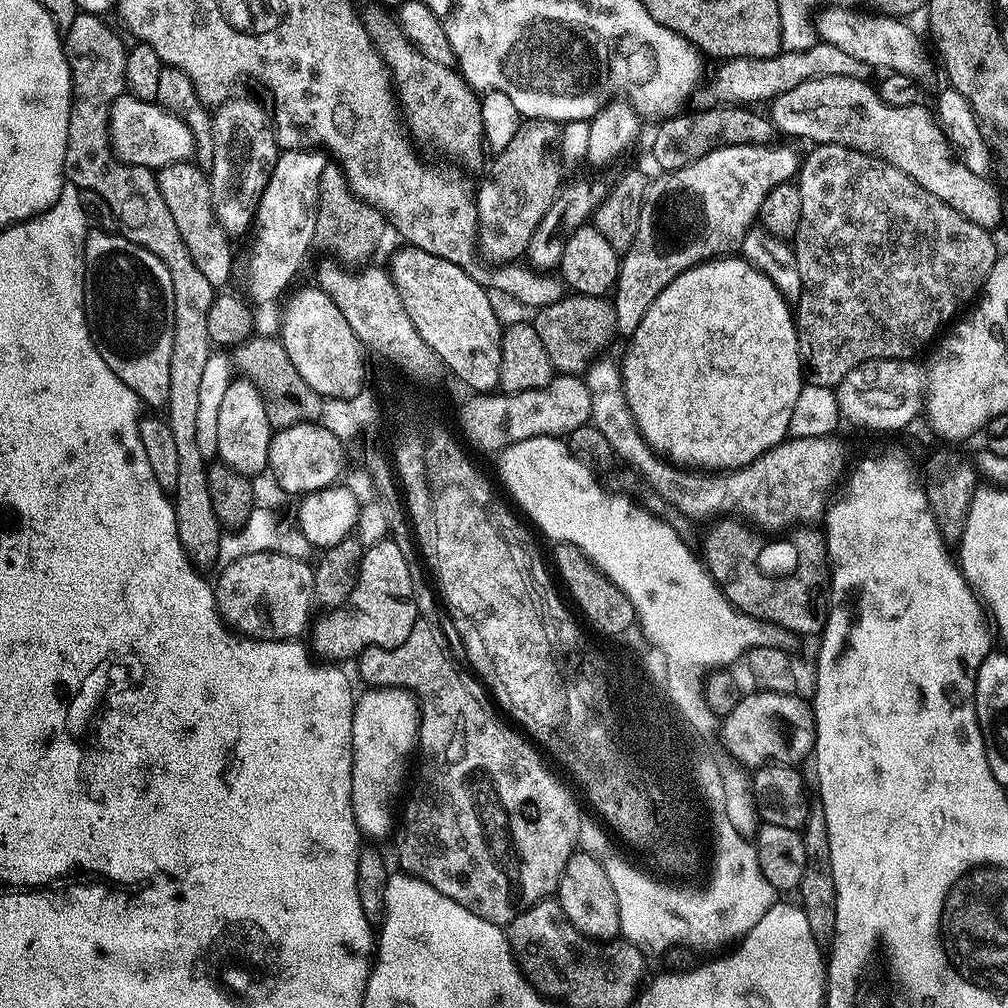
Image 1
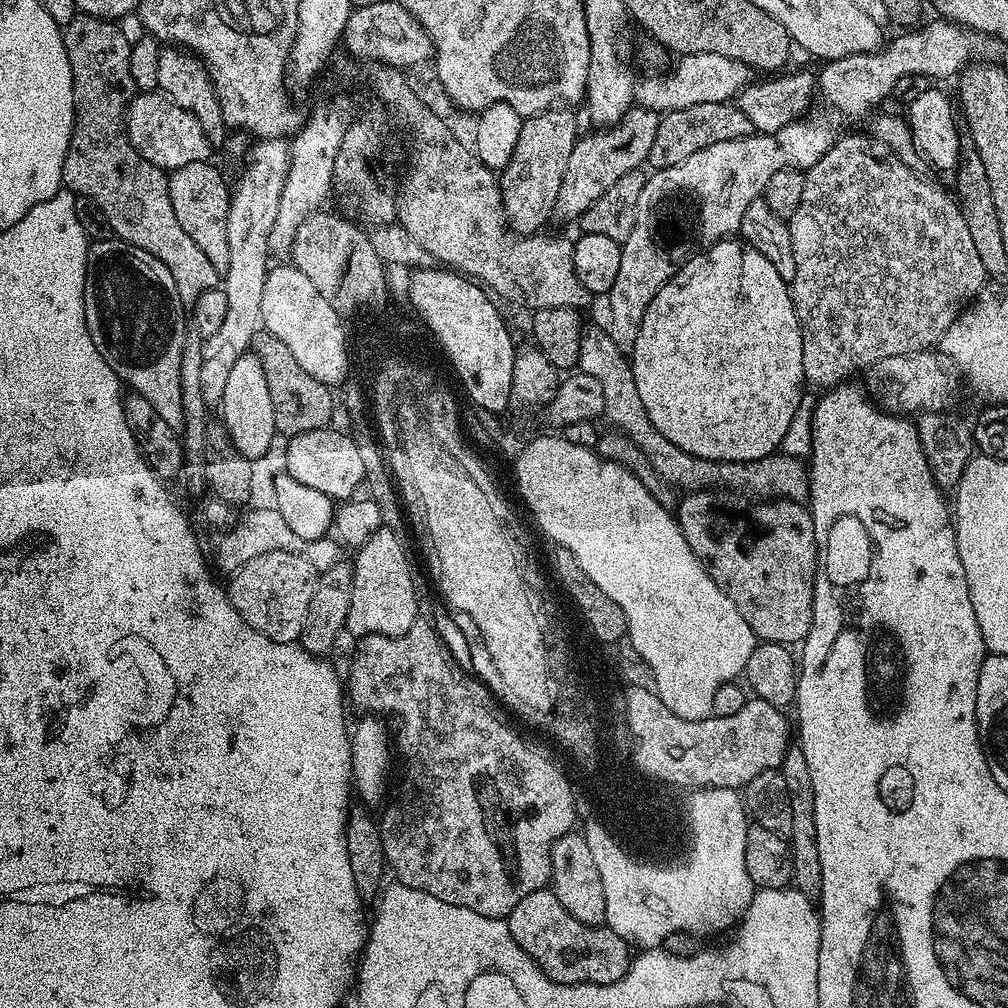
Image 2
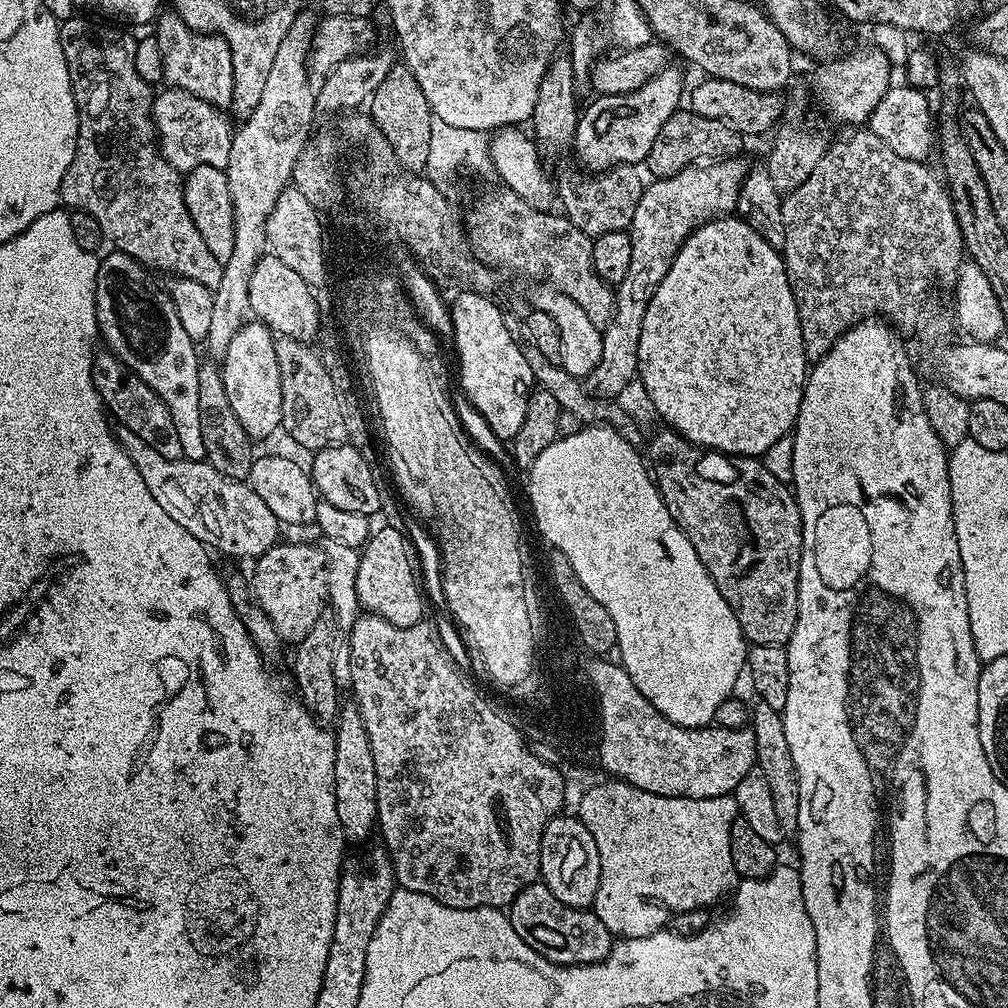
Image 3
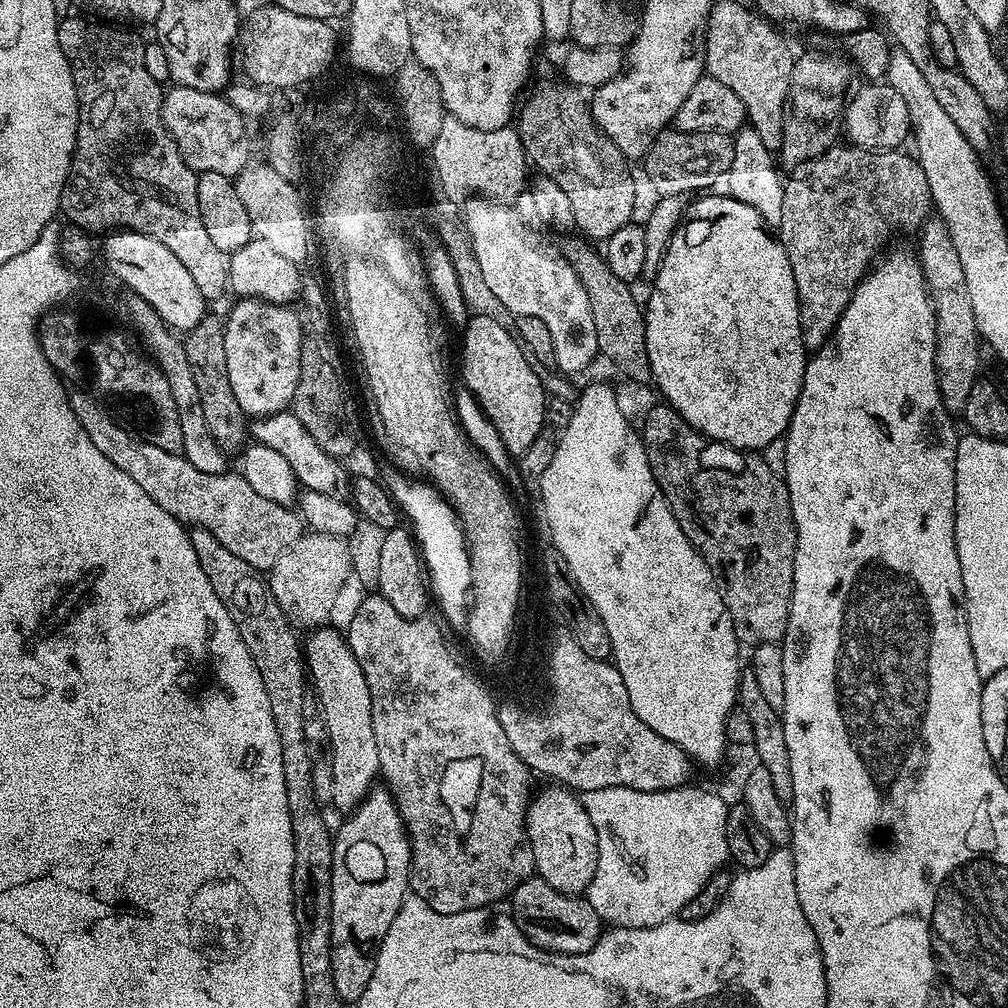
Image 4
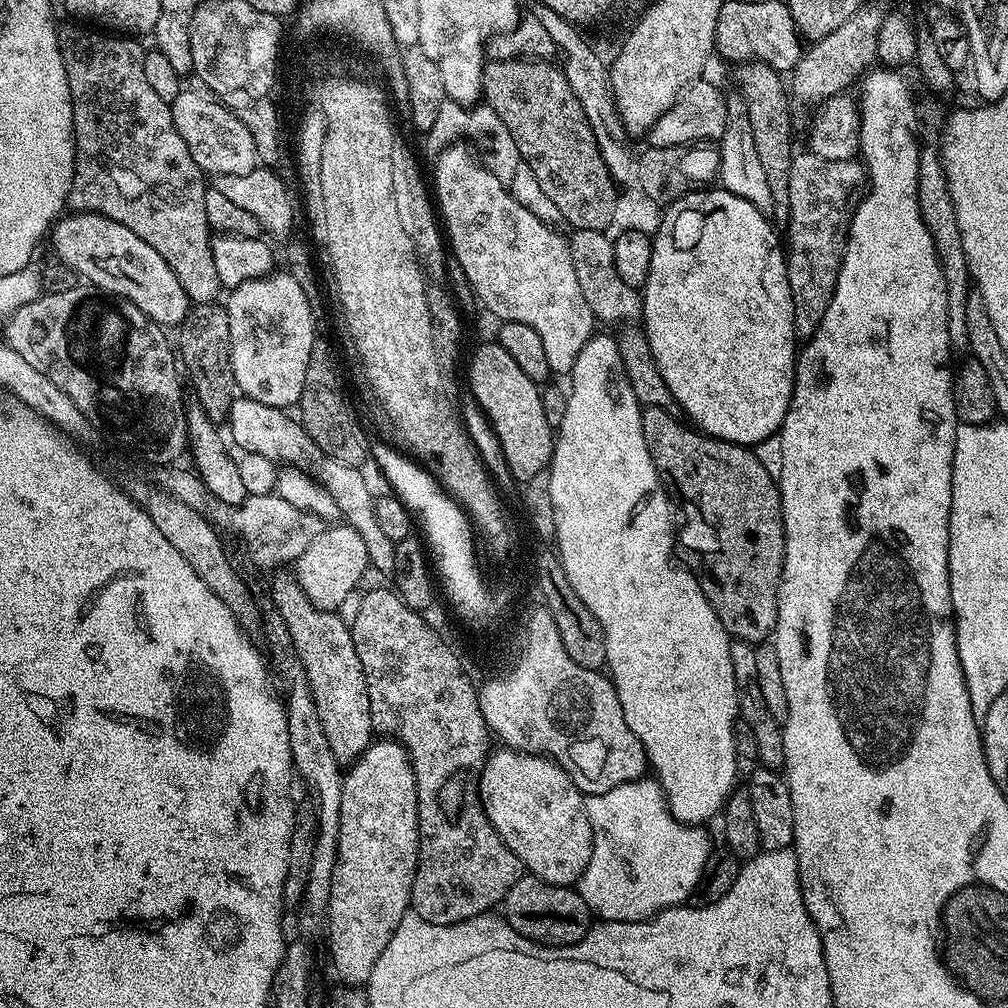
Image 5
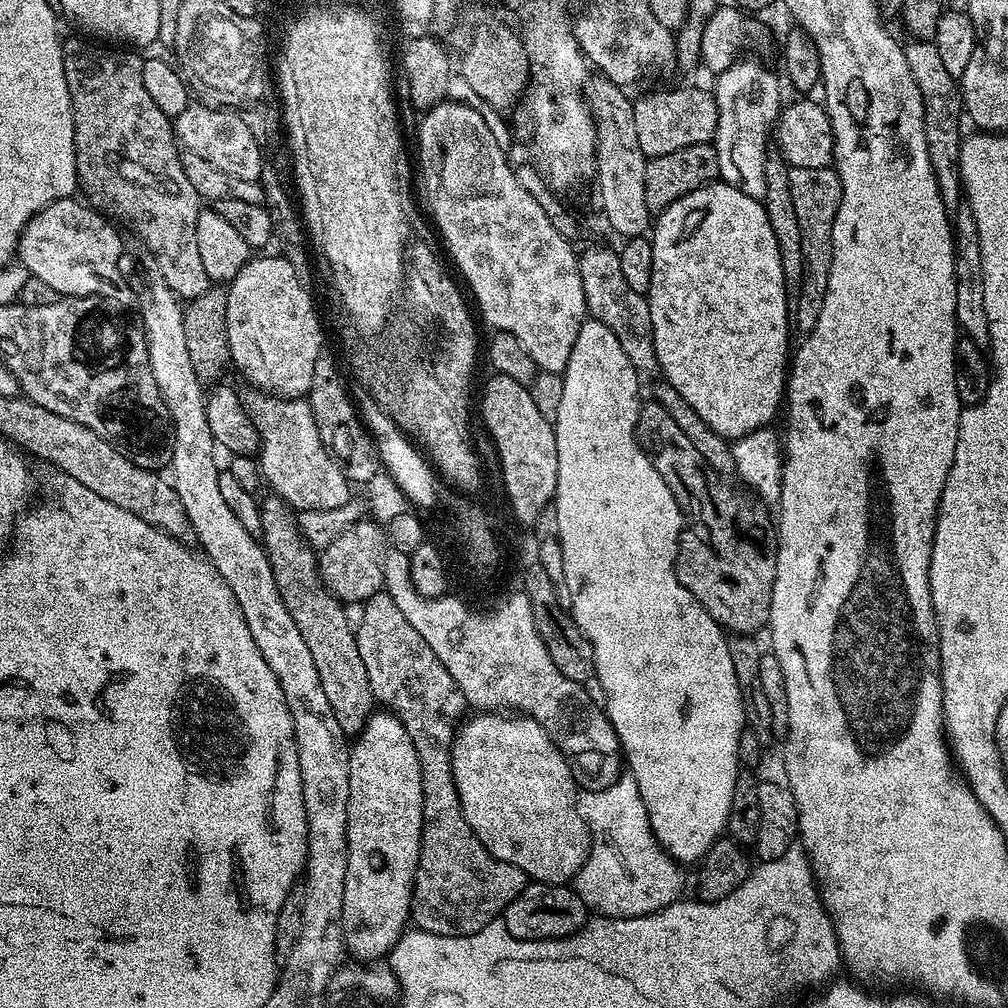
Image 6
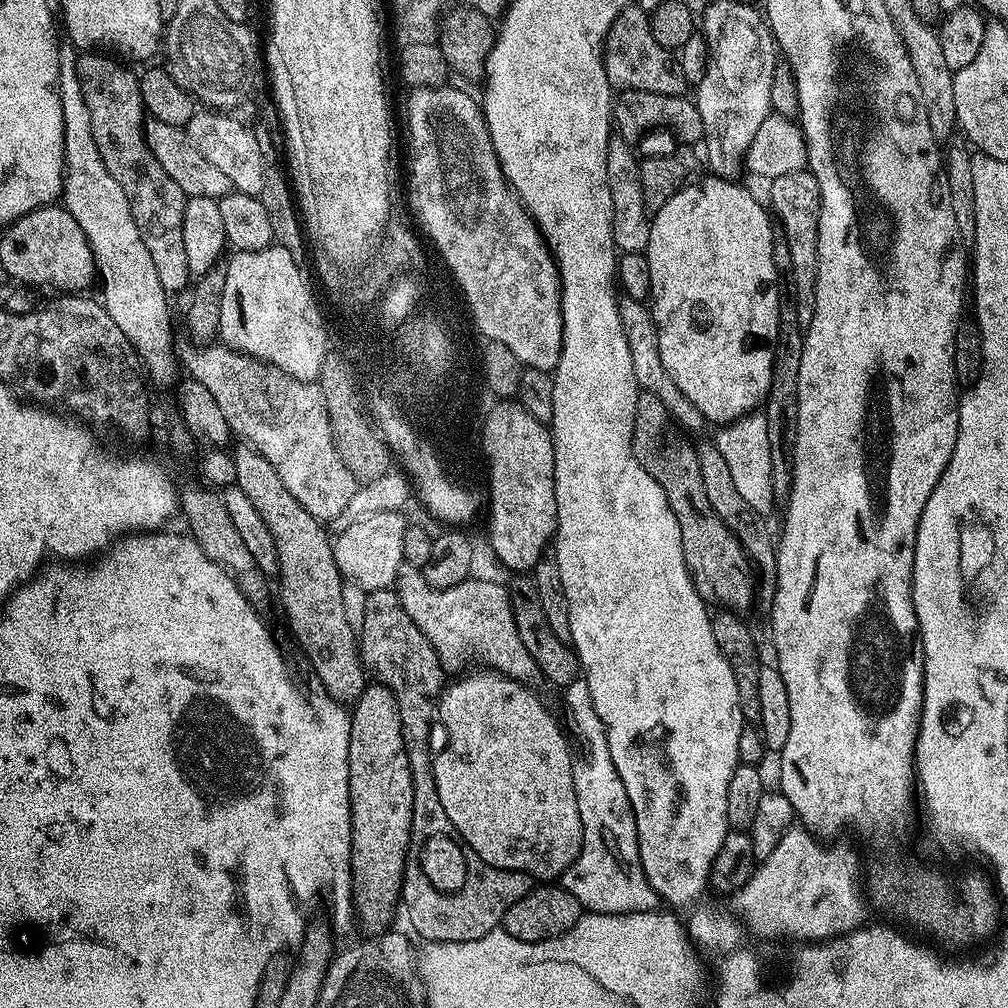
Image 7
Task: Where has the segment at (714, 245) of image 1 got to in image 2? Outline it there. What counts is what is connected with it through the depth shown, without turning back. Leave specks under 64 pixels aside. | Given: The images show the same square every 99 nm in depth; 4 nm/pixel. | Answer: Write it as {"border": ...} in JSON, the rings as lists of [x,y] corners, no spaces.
{"border":[[[936,18],[933,24],[925,23],[919,30],[900,34],[889,48],[881,47],[870,53],[858,53],[850,57],[827,61],[824,69],[818,72],[818,103],[811,114],[796,120],[792,124],[782,126],[782,130],[767,134],[753,134],[746,138],[738,138],[734,142],[714,142],[714,146],[706,146],[706,150],[698,150],[698,154],[690,154],[686,162],[678,162],[678,166],[658,168],[645,179],[642,195],[638,197],[638,210],[634,214],[634,230],[630,230],[630,238],[626,238],[620,246],[622,263],[618,265],[618,278],[614,278],[614,286],[606,294],[608,300],[608,337],[618,346],[622,353],[631,353],[634,342],[638,342],[638,330],[642,326],[642,318],[658,290],[666,286],[676,271],[692,256],[717,244],[719,240],[735,237],[740,231],[742,214],[746,214],[746,206],[750,202],[761,199],[766,190],[766,182],[779,172],[789,170],[807,170],[835,146],[842,133],[855,120],[860,120],[871,108],[876,108],[884,99],[892,96],[895,83],[908,75],[920,75],[927,78],[938,76],[955,77],[973,63],[976,55],[985,56],[985,61],[996,62],[1006,50],[1005,45],[992,36],[972,31],[971,28],[949,23],[945,19]]]}

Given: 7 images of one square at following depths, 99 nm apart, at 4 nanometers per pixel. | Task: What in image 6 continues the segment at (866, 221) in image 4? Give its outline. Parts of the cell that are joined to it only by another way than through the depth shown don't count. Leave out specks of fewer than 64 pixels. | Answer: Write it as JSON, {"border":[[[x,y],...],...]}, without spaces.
{"border":[[[835,167],[789,168],[790,194],[794,198],[794,214],[798,214],[798,230],[802,230],[802,274],[801,293],[798,294],[797,310],[794,313],[794,328],[800,334],[814,330],[818,314],[822,314],[822,302],[826,294],[826,282],[832,261],[832,227],[840,205],[841,186]]]}

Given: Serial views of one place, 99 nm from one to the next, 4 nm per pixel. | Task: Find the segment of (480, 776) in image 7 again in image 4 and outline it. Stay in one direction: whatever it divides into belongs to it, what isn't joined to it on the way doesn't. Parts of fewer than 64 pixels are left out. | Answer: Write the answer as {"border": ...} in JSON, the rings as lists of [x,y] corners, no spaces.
{"border":[[[548,786],[535,793],[524,817],[524,828],[528,831],[528,845],[534,854],[535,875],[541,876],[554,890],[567,896],[587,893],[598,866],[598,834],[590,814],[586,814],[584,801],[575,791],[564,786]]]}

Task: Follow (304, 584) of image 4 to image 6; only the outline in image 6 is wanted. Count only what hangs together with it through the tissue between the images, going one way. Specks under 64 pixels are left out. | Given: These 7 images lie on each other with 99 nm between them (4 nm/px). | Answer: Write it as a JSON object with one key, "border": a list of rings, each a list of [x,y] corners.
{"border":[[[363,518],[342,530],[328,546],[322,549],[318,559],[320,577],[331,590],[333,596],[341,602],[363,602],[369,600],[384,587],[382,562],[386,551],[386,536],[371,519]]]}

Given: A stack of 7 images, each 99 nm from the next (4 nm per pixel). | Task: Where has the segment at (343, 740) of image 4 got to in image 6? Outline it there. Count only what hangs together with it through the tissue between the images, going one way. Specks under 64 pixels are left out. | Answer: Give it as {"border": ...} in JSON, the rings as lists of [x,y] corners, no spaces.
{"border":[[[268,494],[265,500],[259,501],[258,507],[260,509],[260,530],[259,535],[262,537],[264,546],[264,553],[268,555],[270,562],[270,570],[274,570],[274,583],[278,586],[278,594],[282,594],[282,602],[286,602],[286,610],[290,610],[290,618],[294,618],[294,622],[298,622],[298,631],[302,634],[302,639],[306,641],[306,646],[310,650],[310,654],[314,654],[314,666],[318,669],[318,678],[322,682],[322,690],[326,693],[326,699],[330,701],[330,707],[334,710],[334,718],[338,720],[338,726],[342,728],[345,736],[352,738],[355,737],[364,728],[364,724],[368,721],[368,717],[374,711],[374,701],[372,698],[372,691],[370,690],[370,678],[366,678],[366,666],[362,666],[362,657],[358,655],[358,642],[356,641],[356,633],[350,626],[350,622],[346,622],[346,614],[344,613],[344,604],[333,596],[331,590],[326,587],[324,580],[320,577],[320,562],[317,553],[314,549],[304,540],[304,536],[300,533],[297,524],[297,513],[293,511],[290,505],[280,499],[275,494]]]}

